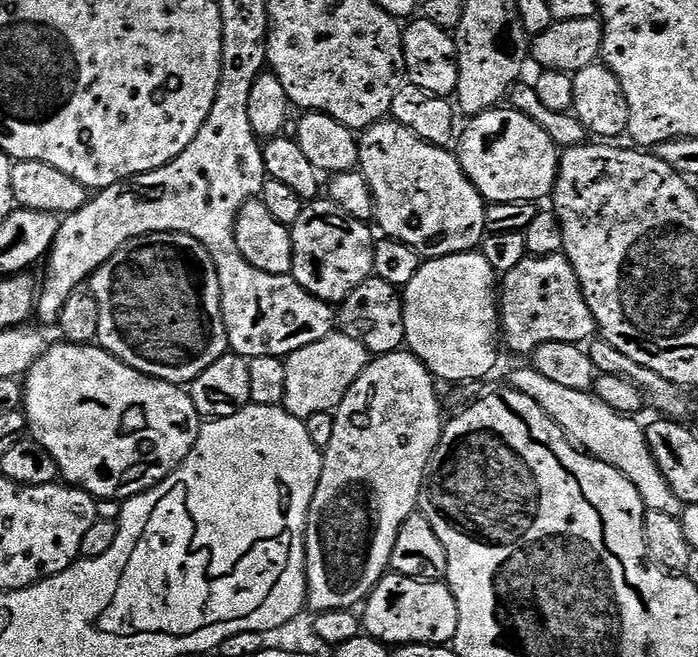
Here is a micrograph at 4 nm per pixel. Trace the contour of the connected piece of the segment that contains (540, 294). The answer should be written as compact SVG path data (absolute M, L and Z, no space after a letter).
M563 254L555 256L532 256L524 259L524 268L520 272L512 272L508 276L508 292L504 296L504 316L508 320L508 332L511 332L507 340L507 347L517 348L525 354L531 353L540 344L558 342L559 344L583 345L583 340L588 340L597 335L596 319L592 311L586 306L586 300L580 290L580 283L572 263Z

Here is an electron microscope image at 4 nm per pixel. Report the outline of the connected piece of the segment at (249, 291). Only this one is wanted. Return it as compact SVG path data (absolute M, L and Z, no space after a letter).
M224 236L212 240L207 251L220 278L220 316L224 319L224 332L233 353L245 358L273 356L283 358L302 346L310 346L332 335L331 303L312 296L288 276L271 276L245 262L236 247L228 244Z

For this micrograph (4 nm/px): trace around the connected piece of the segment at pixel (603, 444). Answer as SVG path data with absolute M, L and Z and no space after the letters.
M531 366L520 368L513 374L511 387L544 407L545 412L564 429L565 433L573 441L583 445L591 455L618 469L638 490L649 513L662 510L676 514L681 511L680 499L672 492L672 487L664 476L664 468L656 465L656 460L652 457L654 450L648 445L645 429L639 428L632 421L635 419L605 407L591 395L577 388L567 388L558 386L558 382L550 382L550 378L538 374Z

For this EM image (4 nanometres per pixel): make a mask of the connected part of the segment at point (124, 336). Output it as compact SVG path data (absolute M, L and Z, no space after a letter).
M178 232L150 233L147 236L132 239L123 248L119 248L105 264L101 265L90 277L90 291L97 302L99 347L110 355L117 356L126 366L147 376L153 376L156 380L165 380L171 384L184 386L187 385L187 380L192 380L195 376L197 379L201 375L202 368L201 365L196 365L196 359L203 354L204 347L208 344L208 328L204 325L204 304L200 301L200 284L196 281L196 252L198 253L198 243L193 237L184 236Z

